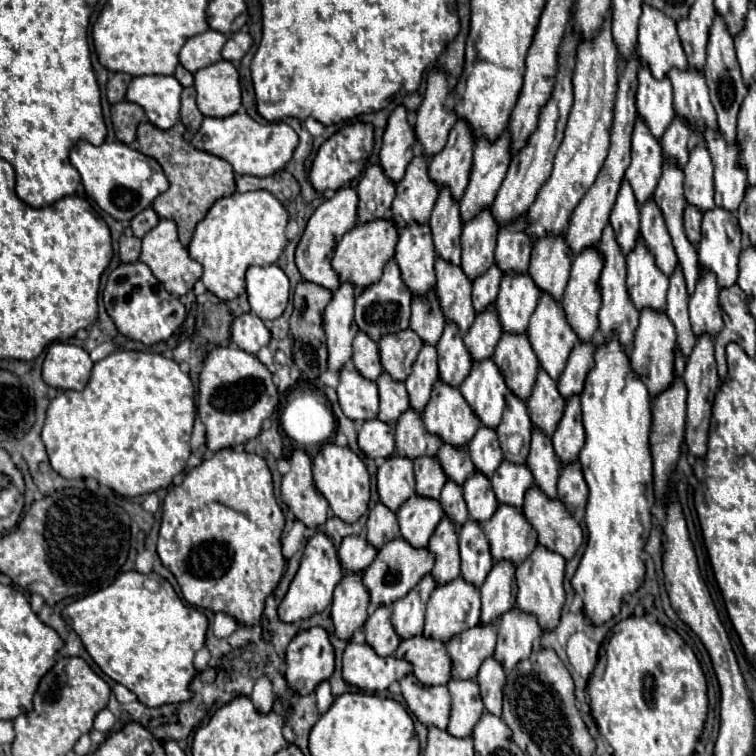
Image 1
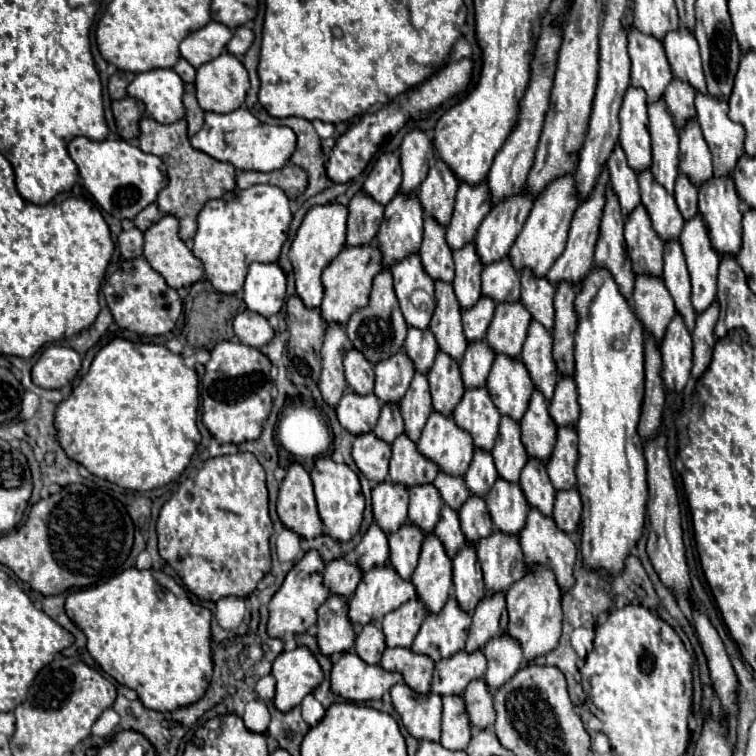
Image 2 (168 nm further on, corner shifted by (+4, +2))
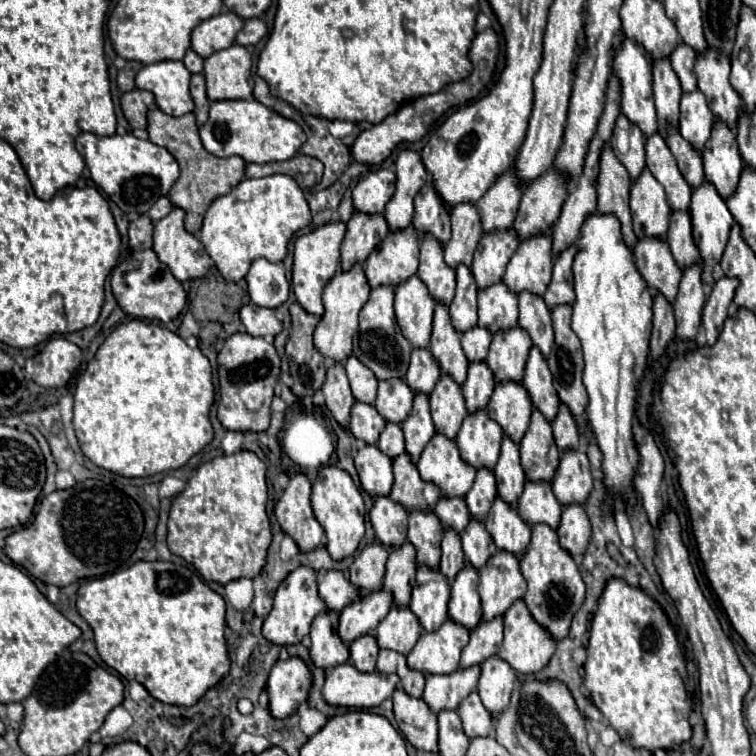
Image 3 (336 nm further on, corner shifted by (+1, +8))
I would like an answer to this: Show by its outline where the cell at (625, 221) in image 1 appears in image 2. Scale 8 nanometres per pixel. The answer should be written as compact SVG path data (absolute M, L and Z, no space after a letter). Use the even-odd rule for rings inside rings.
M620 145L614 147L608 157L608 173L610 183L620 199L622 213L628 215L636 205L640 205L640 189L638 189L638 173L628 165L624 149Z

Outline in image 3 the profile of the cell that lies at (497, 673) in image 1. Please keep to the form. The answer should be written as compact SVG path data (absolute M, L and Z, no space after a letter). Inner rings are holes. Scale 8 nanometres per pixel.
M477 691L469 693L469 697L465 697L459 703L459 715L461 715L461 721L463 721L463 731L469 739L489 735L489 731L493 727L493 717L489 715L489 711L479 701Z

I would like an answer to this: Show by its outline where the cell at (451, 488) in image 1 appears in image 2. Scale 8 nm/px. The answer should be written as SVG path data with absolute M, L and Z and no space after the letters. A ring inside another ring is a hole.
M446 505L442 507L440 521L436 525L436 537L440 539L440 543L444 543L444 549L448 551L450 559L454 559L456 551L460 551L460 547L464 547L464 543L466 543L462 531L460 531L458 513Z

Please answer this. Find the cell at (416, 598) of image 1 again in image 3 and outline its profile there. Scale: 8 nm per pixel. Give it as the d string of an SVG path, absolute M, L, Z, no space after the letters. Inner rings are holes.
M393 607L377 627L381 649L393 649L407 655L421 635L421 625L409 607Z

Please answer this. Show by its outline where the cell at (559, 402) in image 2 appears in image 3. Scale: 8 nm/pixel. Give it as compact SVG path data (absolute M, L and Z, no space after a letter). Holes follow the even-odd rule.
M565 403L559 405L559 413L551 423L553 437L559 449L577 449L581 445L581 433L577 429L575 417Z

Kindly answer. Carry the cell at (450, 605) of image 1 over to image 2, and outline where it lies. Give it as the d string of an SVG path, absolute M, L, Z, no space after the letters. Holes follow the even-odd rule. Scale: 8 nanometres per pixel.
M450 597L438 615L426 615L420 633L414 639L412 651L428 655L432 661L446 659L448 655L464 649L470 623L470 615L460 609L454 597Z

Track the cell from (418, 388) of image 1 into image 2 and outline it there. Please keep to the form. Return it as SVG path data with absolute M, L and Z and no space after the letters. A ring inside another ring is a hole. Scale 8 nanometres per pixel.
M416 373L402 403L400 403L400 413L404 419L404 433L418 443L420 431L424 429L424 423L428 421L428 415L432 413L432 403L430 403L430 389L426 375Z

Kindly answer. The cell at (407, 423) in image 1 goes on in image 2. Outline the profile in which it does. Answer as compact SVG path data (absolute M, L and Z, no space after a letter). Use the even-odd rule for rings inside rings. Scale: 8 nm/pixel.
M400 435L392 443L392 459L390 459L390 475L392 483L404 483L404 487L416 487L420 483L434 483L438 475L438 467L422 457L416 445L406 437Z

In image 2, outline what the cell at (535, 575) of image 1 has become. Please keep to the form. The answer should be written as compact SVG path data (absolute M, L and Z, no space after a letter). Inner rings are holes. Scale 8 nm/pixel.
M536 567L534 571L528 571L520 581L516 581L508 589L506 603L508 603L506 633L520 643L526 661L546 655L558 645L562 633L562 607L560 607L560 589L556 585L552 571L548 571L546 567Z

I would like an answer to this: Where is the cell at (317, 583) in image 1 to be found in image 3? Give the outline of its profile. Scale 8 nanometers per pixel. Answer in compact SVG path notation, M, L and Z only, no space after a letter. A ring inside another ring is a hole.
M299 565L279 585L275 599L273 599L273 609L263 623L263 637L267 637L267 641L271 641L275 645L299 643L309 633L309 627L311 627L315 615L319 615L323 609L327 609L327 607L317 591L317 571L307 565Z

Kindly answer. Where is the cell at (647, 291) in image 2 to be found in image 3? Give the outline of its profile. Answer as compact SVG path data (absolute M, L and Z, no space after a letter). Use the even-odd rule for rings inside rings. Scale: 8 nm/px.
M645 237L637 241L633 255L635 255L635 265L641 277L647 281L649 289L663 295L669 303L673 303L683 271L675 265L667 241Z

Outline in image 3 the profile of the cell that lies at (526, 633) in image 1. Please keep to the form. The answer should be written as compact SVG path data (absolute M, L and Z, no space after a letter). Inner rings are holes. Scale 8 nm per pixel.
M499 655L489 657L481 665L481 679L477 691L481 693L479 697L491 715L507 707L515 679L517 679L515 669Z

